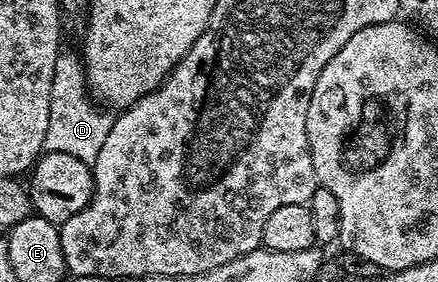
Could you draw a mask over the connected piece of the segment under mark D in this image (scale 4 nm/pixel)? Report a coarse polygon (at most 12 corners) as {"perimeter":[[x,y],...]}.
{"perimeter":[[58,49],[45,149],[93,165],[114,125]]}

